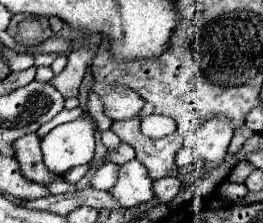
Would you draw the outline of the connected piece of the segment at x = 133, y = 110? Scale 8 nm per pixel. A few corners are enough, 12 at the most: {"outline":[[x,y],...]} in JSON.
{"outline":[[98,85],[104,113],[114,121],[134,117],[144,100],[131,89]]}

